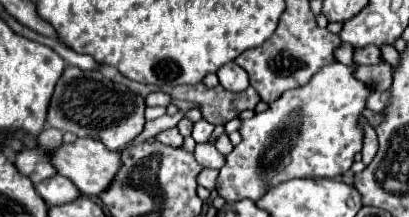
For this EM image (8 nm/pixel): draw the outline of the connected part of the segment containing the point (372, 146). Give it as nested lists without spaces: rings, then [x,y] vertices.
[[[362,115],[360,117],[360,129],[364,133],[364,147],[362,147],[362,161],[368,165],[372,161],[372,157],[378,151],[378,139],[376,139],[376,131],[372,129],[372,125],[368,123],[368,119]]]

